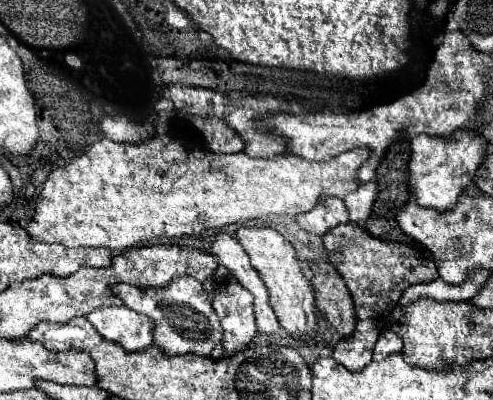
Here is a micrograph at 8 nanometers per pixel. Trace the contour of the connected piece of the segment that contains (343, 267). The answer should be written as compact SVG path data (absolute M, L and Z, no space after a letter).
M353 221L327 231L323 241L329 251L331 263L343 277L353 297L357 315L357 325L353 333L337 343L333 359L345 365L349 371L359 371L373 359L373 347L377 343L377 337L383 331L385 321L395 309L395 303L399 301L401 293L413 283L435 281L439 277L437 267L433 263L433 255L423 245L381 241L369 235L363 227L355 225Z

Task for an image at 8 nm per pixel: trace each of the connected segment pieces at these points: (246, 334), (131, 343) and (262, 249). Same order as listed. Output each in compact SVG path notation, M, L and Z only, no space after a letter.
M219 271L215 277L231 277L227 289L213 289L213 309L221 319L223 327L223 349L225 355L235 355L243 345L253 341L257 333L255 315L253 315L253 297L251 293L237 283L237 279L225 271Z
M101 307L87 315L89 323L125 351L143 351L151 345L151 321L129 307Z
M241 227L237 229L237 241L247 251L251 265L257 269L263 283L267 285L269 301L271 301L271 307L275 309L275 315L279 317L281 327L297 339L309 337L309 333L315 331L317 307L315 307L311 283L307 281L307 277L303 275L303 269L295 259L293 245L279 231L271 227Z

